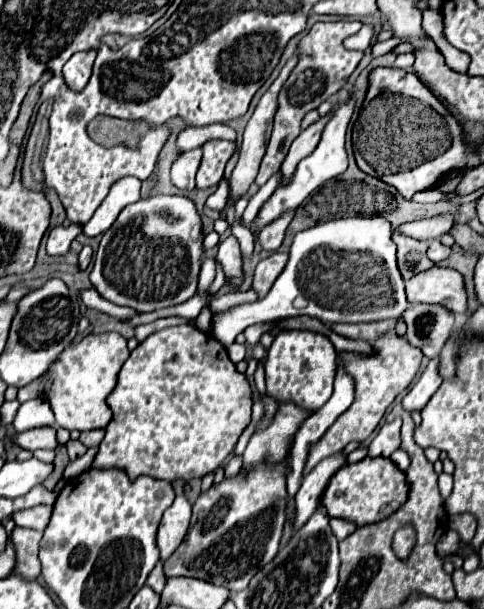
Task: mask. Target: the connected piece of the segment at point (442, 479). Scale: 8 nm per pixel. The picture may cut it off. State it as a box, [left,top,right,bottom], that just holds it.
[438,472,453,500]

